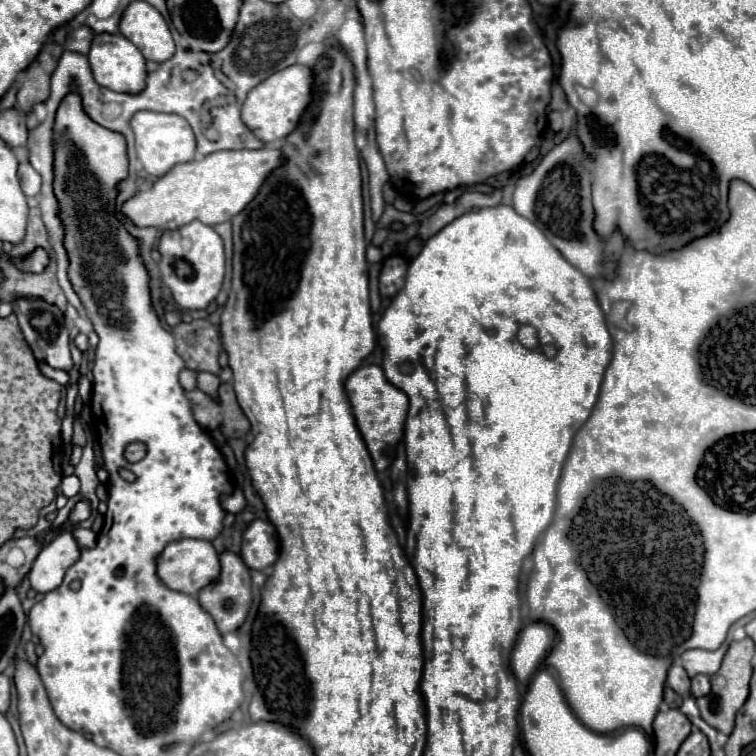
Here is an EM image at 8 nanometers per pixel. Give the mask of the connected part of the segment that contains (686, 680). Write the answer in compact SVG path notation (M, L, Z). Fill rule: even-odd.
M672 665L668 671L668 681L666 681L678 695L682 697L692 697L690 693L690 677L684 671L682 665Z

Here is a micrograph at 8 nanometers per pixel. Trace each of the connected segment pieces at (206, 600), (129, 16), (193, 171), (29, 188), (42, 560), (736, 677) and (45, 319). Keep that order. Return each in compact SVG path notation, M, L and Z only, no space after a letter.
M232 551L220 553L220 565L222 565L222 569L220 569L216 583L202 587L198 593L198 601L200 601L200 607L212 615L218 631L228 633L228 631L236 631L242 625L242 621L246 619L246 613L250 609L250 603L252 603L252 591L248 593L250 569L244 565L240 555L236 555Z
M132 1L120 19L120 33L130 39L150 61L166 61L174 55L174 41L164 17L146 1Z
M278 149L210 153L200 161L174 165L164 177L152 183L152 187L136 191L134 197L122 203L122 215L126 215L136 227L156 229L178 229L178 217L180 227L194 219L206 225L224 223L238 215L254 199L264 177L280 163L282 153Z
M22 163L22 169L20 169L20 185L22 185L22 191L28 197L34 197L34 195L40 193L40 175L30 165L24 165Z
M62 531L60 535L56 535L48 545L42 547L32 565L32 571L28 575L32 589L36 593L48 593L56 589L62 583L66 569L74 565L78 557L80 545L74 539L72 531Z
M750 637L742 639L742 641L732 641L730 649L722 661L722 667L716 675L710 677L712 683L712 693L698 697L696 703L700 707L700 715L702 719L712 725L714 729L722 731L724 735L730 735L734 729L734 717L736 711L744 705L748 693L750 693L750 677L752 677L752 657L754 657L754 641L750 641Z
M18 299L14 303L14 313L18 317L18 323L22 327L22 333L34 353L34 357L40 363L48 363L54 369L70 371L72 357L70 357L70 335L64 323L64 315L58 307L48 305L44 301L32 301L32 299Z

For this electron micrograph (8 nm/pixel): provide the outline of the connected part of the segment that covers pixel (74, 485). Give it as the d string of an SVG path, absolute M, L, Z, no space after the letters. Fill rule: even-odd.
M66 475L62 479L62 485L60 487L62 487L62 493L66 497L72 497L72 495L76 495L80 491L80 479L76 475Z

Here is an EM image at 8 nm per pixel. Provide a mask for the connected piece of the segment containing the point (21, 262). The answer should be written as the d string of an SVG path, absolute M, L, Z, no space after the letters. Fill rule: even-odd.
M36 247L30 255L26 255L26 257L22 257L22 259L18 259L18 257L12 257L12 259L8 259L12 265L16 265L20 271L24 271L24 273L42 273L46 267L48 267L48 263L50 263L50 255L46 253L46 249L42 249L42 247Z

